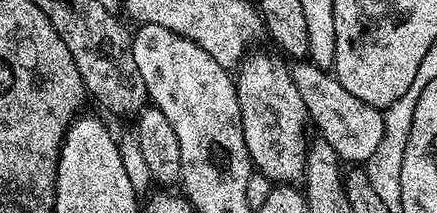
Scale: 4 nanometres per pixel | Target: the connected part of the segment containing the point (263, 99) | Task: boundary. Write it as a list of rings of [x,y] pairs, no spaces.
[[[252,51],[238,65],[235,89],[241,106],[241,122],[245,146],[251,155],[252,165],[271,182],[289,184],[302,181],[307,165],[309,117],[301,93],[291,77],[286,59],[278,60],[267,52]]]

